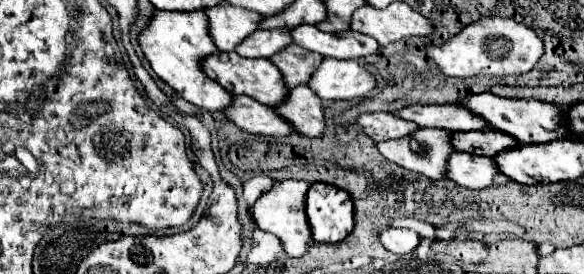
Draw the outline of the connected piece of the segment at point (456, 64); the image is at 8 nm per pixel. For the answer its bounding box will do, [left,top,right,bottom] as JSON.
[429,17,545,77]

